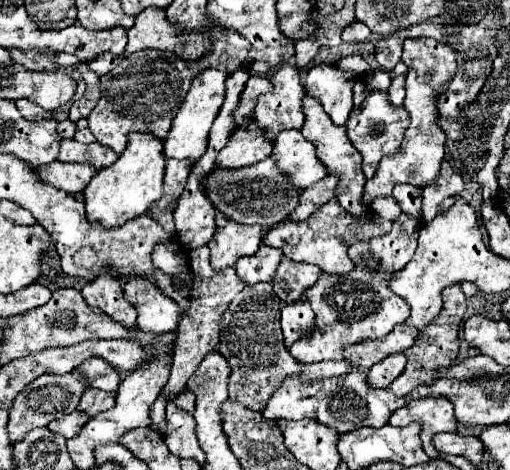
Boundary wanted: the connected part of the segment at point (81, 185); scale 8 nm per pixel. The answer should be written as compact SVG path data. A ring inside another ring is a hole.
M54 161L50 165L36 169L42 181L48 185L54 185L58 189L64 189L66 193L80 193L86 189L90 179L98 173L92 165L80 165L80 163L60 163Z

